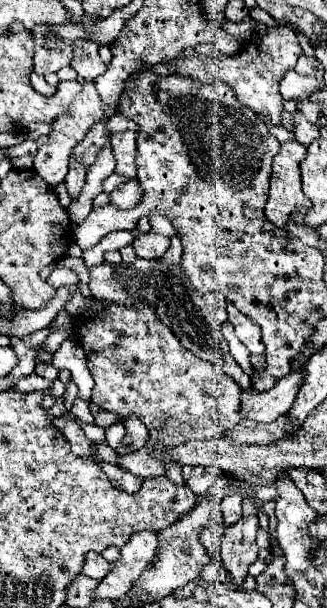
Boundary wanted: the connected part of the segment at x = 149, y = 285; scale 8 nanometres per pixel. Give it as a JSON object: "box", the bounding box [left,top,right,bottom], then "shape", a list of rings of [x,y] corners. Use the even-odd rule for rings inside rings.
{"box":[88,235,182,307],"shape":[[[174,235],[174,237],[170,237],[170,247],[168,247],[166,255],[156,259],[156,261],[138,259],[134,263],[118,263],[118,265],[102,263],[98,267],[92,267],[88,287],[90,287],[92,295],[100,301],[108,301],[108,303],[124,305],[124,307],[134,305],[138,301],[144,301],[144,303],[150,303],[152,307],[156,307],[158,297],[156,297],[156,275],[154,275],[154,271],[166,271],[170,267],[176,267],[180,263],[180,257],[182,257],[182,243]]]}

